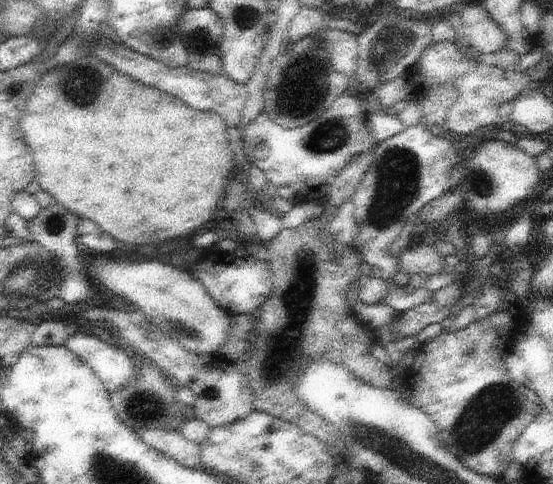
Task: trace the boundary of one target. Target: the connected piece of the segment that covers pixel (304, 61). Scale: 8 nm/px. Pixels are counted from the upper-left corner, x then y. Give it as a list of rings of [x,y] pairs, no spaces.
[[[325,28],[322,30],[319,30],[318,32],[315,32],[315,34],[311,34],[307,36],[306,38],[303,38],[302,40],[299,40],[298,42],[295,42],[295,44],[291,44],[289,40],[285,40],[284,44],[282,45],[281,51],[279,52],[278,58],[275,58],[275,61],[271,64],[269,73],[268,73],[268,82],[264,89],[264,100],[265,105],[263,108],[263,111],[271,118],[272,122],[275,122],[278,126],[281,126],[285,129],[293,129],[296,127],[303,127],[304,125],[307,125],[308,123],[311,123],[313,120],[316,120],[319,118],[320,115],[323,115],[331,106],[348,90],[349,88],[349,80],[343,75],[337,72],[335,68],[332,66],[331,60],[330,60],[330,54],[328,52],[328,48],[324,46],[324,41],[322,38],[322,35],[326,32],[327,29]]]

